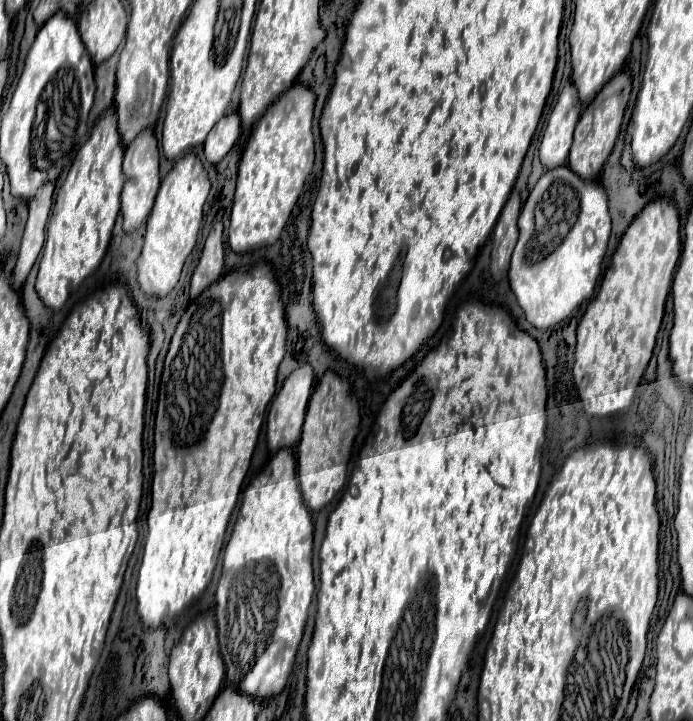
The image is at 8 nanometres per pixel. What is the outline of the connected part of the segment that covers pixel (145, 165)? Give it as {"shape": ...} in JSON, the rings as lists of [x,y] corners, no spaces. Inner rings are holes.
{"shape":[[[145,130],[143,134],[139,134],[139,138],[135,138],[135,142],[131,142],[131,146],[127,146],[125,150],[125,160],[123,160],[123,174],[125,174],[125,186],[121,192],[121,214],[123,214],[123,230],[135,232],[141,224],[145,224],[157,190],[159,190],[159,150],[157,150],[157,140],[153,136],[151,130]]]}

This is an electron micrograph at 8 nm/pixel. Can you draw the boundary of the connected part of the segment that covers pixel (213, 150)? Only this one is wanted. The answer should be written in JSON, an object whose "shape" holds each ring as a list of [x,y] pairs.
{"shape":[[[225,114],[217,124],[215,130],[205,140],[205,156],[211,164],[219,164],[225,154],[233,148],[241,134],[241,120],[239,114]]]}

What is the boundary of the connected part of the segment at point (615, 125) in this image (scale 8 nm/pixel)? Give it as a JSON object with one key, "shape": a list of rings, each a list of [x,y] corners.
{"shape":[[[623,70],[615,78],[611,78],[611,82],[607,86],[603,86],[603,90],[595,96],[595,102],[591,102],[591,106],[587,106],[585,112],[581,114],[579,124],[575,128],[571,154],[569,154],[569,168],[575,174],[579,174],[583,180],[599,178],[603,164],[609,158],[609,154],[615,146],[615,140],[621,132],[621,122],[623,122],[629,94],[631,94],[631,76],[627,70]]]}

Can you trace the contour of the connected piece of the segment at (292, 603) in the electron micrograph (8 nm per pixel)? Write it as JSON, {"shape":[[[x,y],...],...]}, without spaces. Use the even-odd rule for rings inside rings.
{"shape":[[[279,450],[243,492],[215,596],[227,680],[247,696],[277,696],[289,680],[315,594],[311,552],[313,520],[297,482],[295,456],[291,450]]]}

